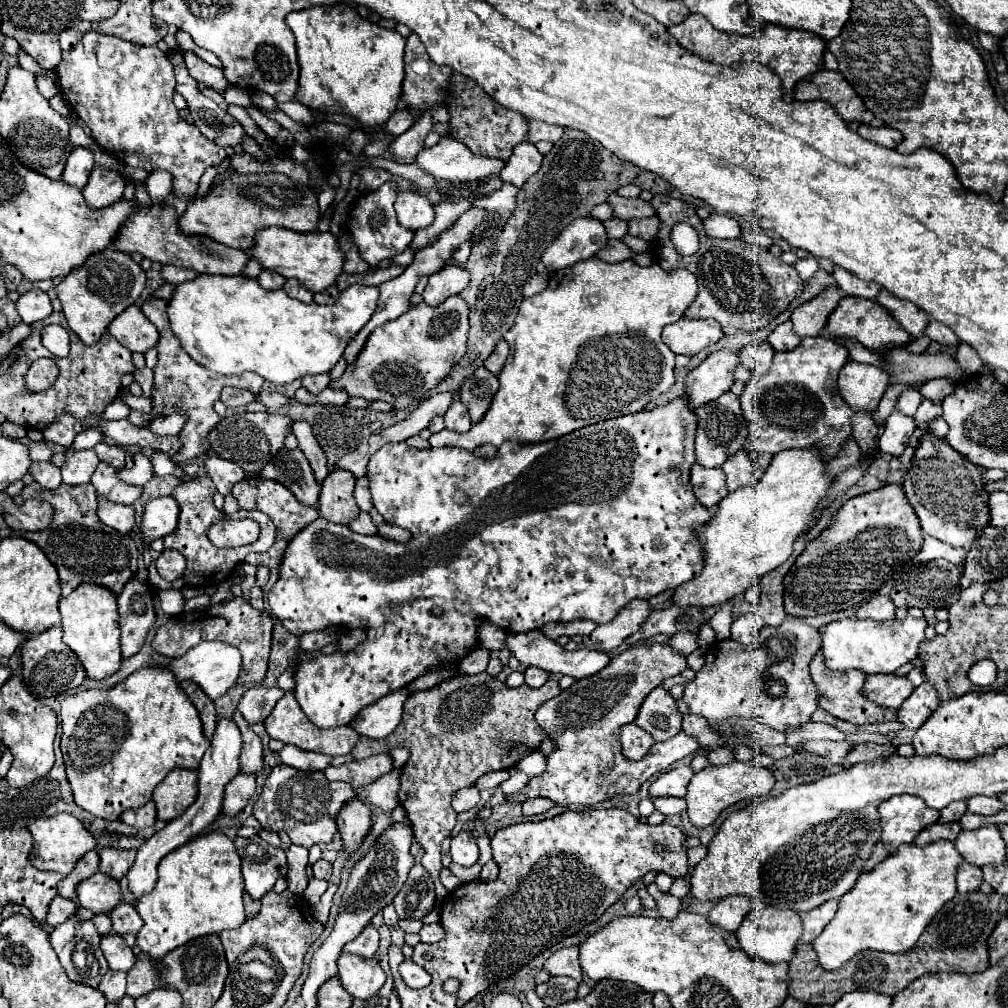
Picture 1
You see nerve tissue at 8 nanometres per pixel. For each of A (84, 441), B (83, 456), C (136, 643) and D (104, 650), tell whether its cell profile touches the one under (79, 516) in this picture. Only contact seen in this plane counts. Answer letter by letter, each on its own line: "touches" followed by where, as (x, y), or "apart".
A: apart
B: touches (75, 484)
C: touches (124, 585)
D: touches (92, 583)

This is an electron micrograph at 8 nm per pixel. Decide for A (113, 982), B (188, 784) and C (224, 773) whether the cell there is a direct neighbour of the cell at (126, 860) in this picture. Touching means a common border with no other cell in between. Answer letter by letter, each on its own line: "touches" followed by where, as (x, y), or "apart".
A: apart
B: apart
C: touches (132, 863)

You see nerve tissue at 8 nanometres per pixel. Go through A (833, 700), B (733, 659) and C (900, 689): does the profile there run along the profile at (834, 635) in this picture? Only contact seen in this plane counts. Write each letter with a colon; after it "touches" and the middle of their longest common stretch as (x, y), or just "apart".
A: touches (839, 669)
B: touches (820, 638)
C: touches (881, 673)

